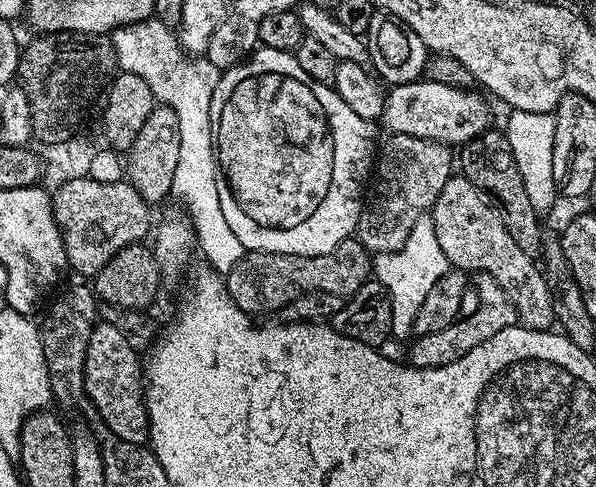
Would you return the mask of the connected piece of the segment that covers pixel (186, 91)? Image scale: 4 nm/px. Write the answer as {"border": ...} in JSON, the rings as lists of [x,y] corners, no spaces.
{"border":[[[151,17],[140,20],[139,23],[126,24],[112,32],[112,55],[123,72],[128,75],[139,75],[148,81],[148,89],[152,89],[155,100],[164,106],[170,106],[180,121],[180,157],[177,160],[176,177],[172,181],[172,195],[190,216],[194,226],[194,237],[197,250],[207,259],[209,266],[219,273],[227,273],[236,265],[244,254],[240,245],[240,237],[232,233],[224,212],[220,209],[220,193],[216,193],[216,173],[218,160],[214,157],[214,136],[212,135],[212,93],[218,84],[219,69],[205,57],[185,57],[179,44],[175,42],[176,35],[171,24],[163,19]]]}

